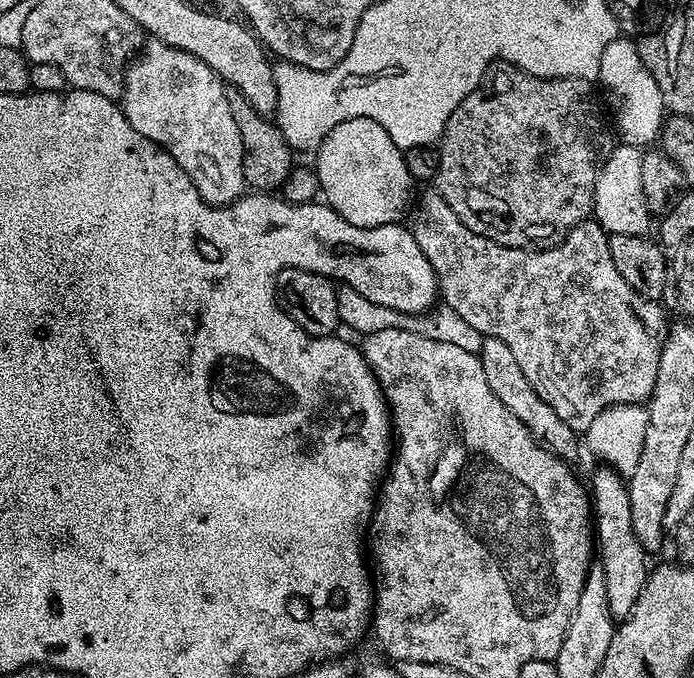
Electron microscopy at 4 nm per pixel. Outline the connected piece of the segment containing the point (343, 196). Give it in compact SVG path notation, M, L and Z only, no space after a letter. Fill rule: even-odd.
M354 118L339 123L316 149L315 156L314 171L319 178L321 195L325 203L331 205L346 222L354 226L373 228L402 220L414 181L406 166L403 149L395 146L389 132L382 129L378 122L368 118Z

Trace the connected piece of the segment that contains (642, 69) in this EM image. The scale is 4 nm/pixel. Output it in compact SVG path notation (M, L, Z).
M618 36L606 46L599 60L598 80L608 92L612 108L611 112L609 106L610 114L611 117L612 114L614 116L612 120L619 141L639 148L649 147L652 141L655 143L663 129L666 109L662 102L661 90L651 77L650 70L647 70L645 63L642 62L633 39L626 40L623 36Z

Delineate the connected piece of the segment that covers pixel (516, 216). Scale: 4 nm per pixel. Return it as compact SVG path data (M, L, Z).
M496 62L489 67L485 77L481 80L476 89L467 96L461 104L450 114L446 122L444 132L438 141L438 159L436 162L436 179L434 181L435 191L439 192L442 198L458 214L458 218L467 221L468 217L468 195L477 192L480 196L485 196L488 200L493 200L488 212L480 216L480 224L475 225L476 232L483 236L488 236L494 242L498 242L507 248L526 248L531 246L533 249L551 248L553 244L561 244L570 230L578 226L583 220L589 219L593 215L592 199L594 198L594 186L600 173L600 167L604 165L604 159L612 153L614 147L614 132L610 127L609 121L604 121L606 112L600 109L600 100L596 97L593 81L579 80L578 78L554 78L547 80L541 76L535 76L529 72L524 72L521 68L515 68L513 64Z

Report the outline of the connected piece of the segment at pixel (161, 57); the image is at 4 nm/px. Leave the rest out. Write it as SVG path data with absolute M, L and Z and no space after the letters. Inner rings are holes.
M149 39L124 73L122 107L138 134L165 148L174 162L186 170L207 204L232 204L245 195L242 134L234 118L230 118L224 81L202 58Z

